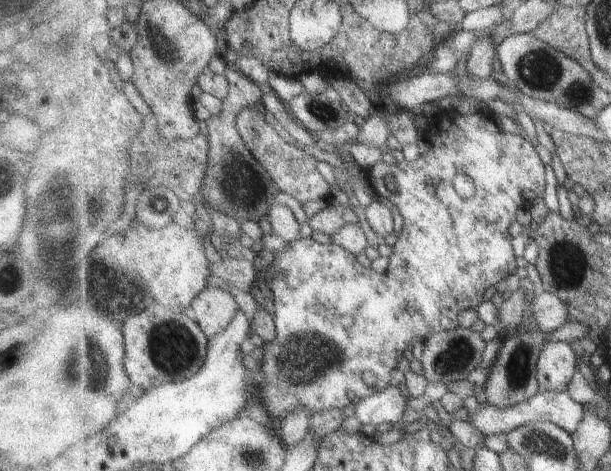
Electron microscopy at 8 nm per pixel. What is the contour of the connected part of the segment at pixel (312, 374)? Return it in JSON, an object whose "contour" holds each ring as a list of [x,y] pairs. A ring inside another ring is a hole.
{"contour":[[[453,107],[442,110],[433,111],[426,119],[426,131],[423,136],[428,142],[429,149],[426,150],[417,160],[410,161],[403,159],[395,165],[389,165],[387,162],[379,161],[374,167],[371,167],[369,172],[366,172],[368,182],[373,188],[373,192],[379,198],[387,198],[398,209],[403,217],[403,229],[401,235],[397,238],[393,245],[392,255],[389,257],[390,262],[387,270],[384,273],[376,273],[375,270],[363,266],[355,259],[355,254],[348,251],[342,246],[336,245],[333,242],[319,244],[311,239],[297,239],[287,243],[283,249],[275,252],[276,257],[270,260],[267,270],[265,270],[265,280],[267,280],[269,288],[274,294],[275,314],[274,321],[276,322],[276,335],[270,342],[265,342],[263,345],[264,357],[260,362],[261,371],[266,378],[266,382],[259,384],[260,395],[265,409],[270,417],[271,428],[279,430],[282,425],[282,420],[293,409],[305,409],[311,414],[325,409],[343,409],[349,403],[361,402],[363,399],[369,398],[374,394],[381,393],[382,390],[387,390],[391,386],[391,372],[397,368],[399,360],[404,357],[409,357],[409,350],[415,344],[423,343],[430,336],[441,331],[456,329],[461,326],[459,313],[462,310],[474,309],[483,302],[483,294],[487,288],[495,287],[497,282],[501,282],[505,276],[514,274],[517,268],[517,256],[513,252],[513,237],[509,234],[511,224],[517,218],[519,208],[528,209],[533,204],[533,200],[539,196],[544,196],[545,186],[545,164],[541,162],[535,145],[531,144],[529,139],[523,136],[515,136],[513,133],[505,133],[497,122],[493,119],[489,112],[479,110],[469,114],[458,113]],[[457,174],[466,174],[469,176],[475,186],[474,195],[470,198],[461,198],[453,186],[453,180]],[[385,176],[393,176],[397,184],[397,189],[391,192],[385,184]],[[433,184],[435,186],[435,195],[429,194],[427,186]],[[370,372],[375,377],[375,382],[372,386],[367,386],[362,382],[361,374]]]}

